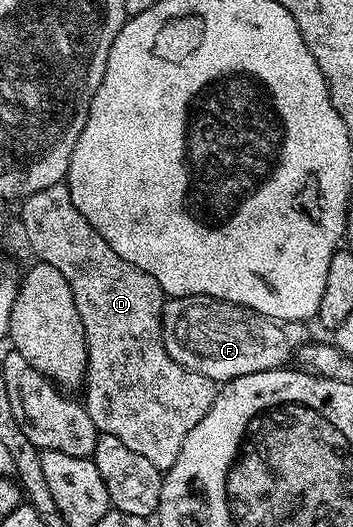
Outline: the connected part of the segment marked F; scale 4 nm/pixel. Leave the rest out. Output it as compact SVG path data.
M173 297L165 300L160 322L162 339L169 355L183 369L206 375L217 383L232 381L242 375L254 375L258 371L283 369L309 340L303 321L275 321L273 317L256 313L244 305L231 305L229 301L218 301L211 297Z

